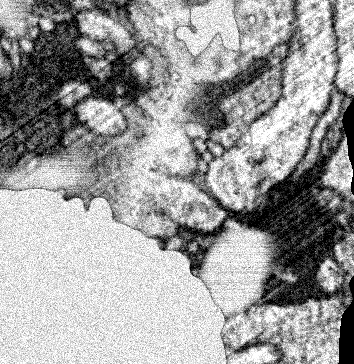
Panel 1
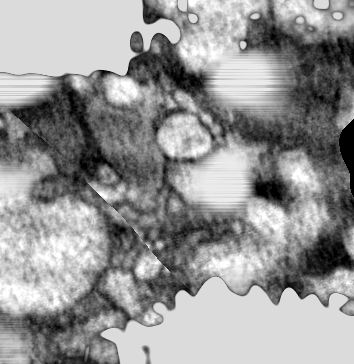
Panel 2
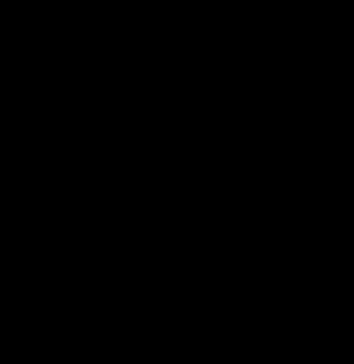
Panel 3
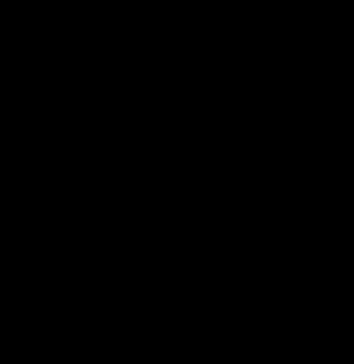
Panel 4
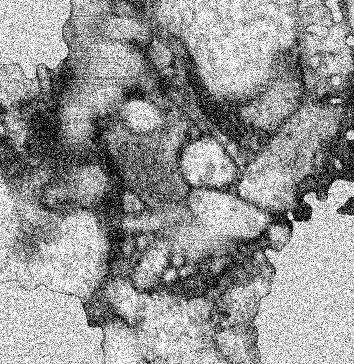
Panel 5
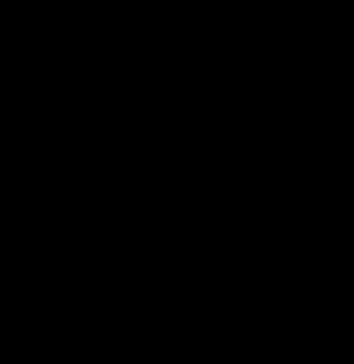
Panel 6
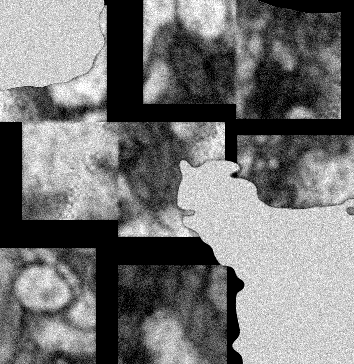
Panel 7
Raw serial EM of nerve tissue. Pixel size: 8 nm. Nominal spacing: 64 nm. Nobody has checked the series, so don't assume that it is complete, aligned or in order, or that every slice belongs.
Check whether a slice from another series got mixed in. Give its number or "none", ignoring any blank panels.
none

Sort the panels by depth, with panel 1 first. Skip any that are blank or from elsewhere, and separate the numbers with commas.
1, 5, 2, 7

